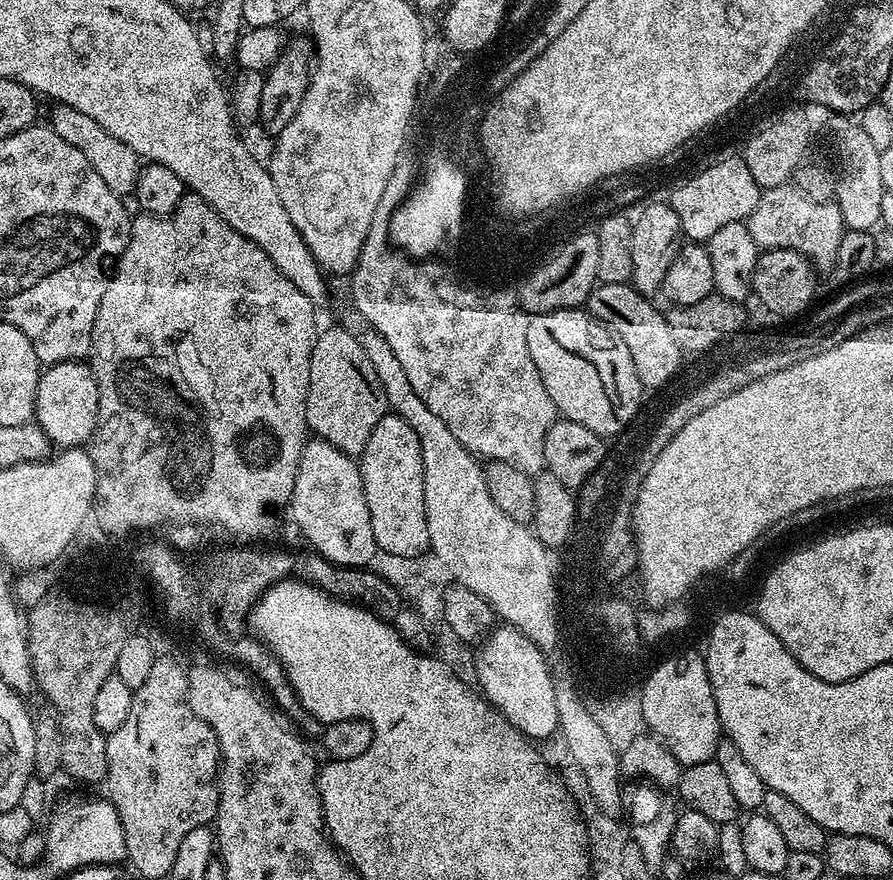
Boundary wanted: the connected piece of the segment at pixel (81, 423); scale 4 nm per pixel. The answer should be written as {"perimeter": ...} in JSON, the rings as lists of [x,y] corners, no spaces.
{"perimeter":[[[79,360],[47,365],[40,373],[36,391],[34,423],[48,435],[57,449],[87,445],[96,432],[98,418],[98,382],[91,367]]]}

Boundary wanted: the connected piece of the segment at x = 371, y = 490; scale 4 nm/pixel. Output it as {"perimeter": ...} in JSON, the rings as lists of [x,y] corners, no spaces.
{"perimeter":[[[387,414],[375,426],[358,463],[377,549],[408,556],[429,551],[426,502],[422,490],[422,446],[418,434],[414,434],[401,416]]]}

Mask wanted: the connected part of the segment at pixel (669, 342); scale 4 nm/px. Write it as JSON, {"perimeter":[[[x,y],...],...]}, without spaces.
{"perimeter":[[[597,283],[588,295],[587,311],[591,312],[601,324],[604,324],[630,350],[634,358],[634,366],[638,370],[638,378],[645,389],[660,388],[680,368],[682,353],[678,342],[674,342],[674,333],[670,331],[668,317],[663,311],[652,305],[649,297],[640,293],[631,283],[626,284],[601,284]]]}

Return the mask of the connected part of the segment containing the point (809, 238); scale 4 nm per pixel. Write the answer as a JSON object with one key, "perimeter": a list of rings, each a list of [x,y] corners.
{"perimeter":[[[791,183],[763,189],[758,198],[758,206],[754,206],[746,223],[757,249],[794,250],[812,261],[820,270],[833,267],[838,254],[838,242],[842,242],[842,234],[846,231],[837,203],[810,202],[810,198],[806,198],[806,194],[802,194],[802,190]]]}

